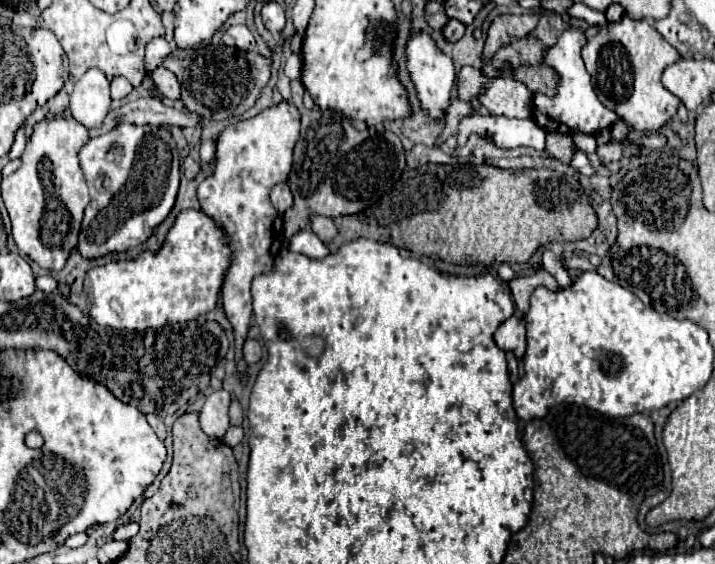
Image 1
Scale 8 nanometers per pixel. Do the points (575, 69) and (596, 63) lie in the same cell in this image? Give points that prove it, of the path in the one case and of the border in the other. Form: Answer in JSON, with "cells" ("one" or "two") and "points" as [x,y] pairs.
{"cells":"two","points":[[588,40],[582,49],[582,57],[587,72],[591,75],[593,88],[603,106],[615,112],[618,119]]}

